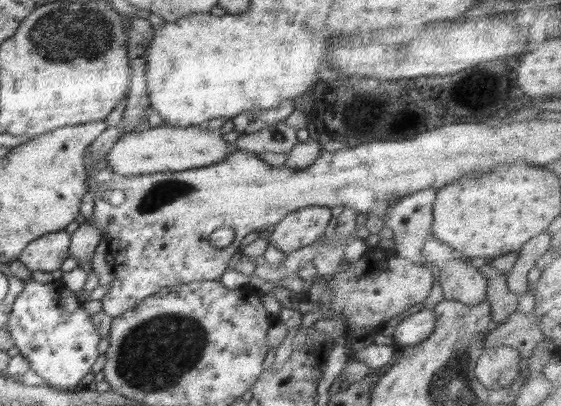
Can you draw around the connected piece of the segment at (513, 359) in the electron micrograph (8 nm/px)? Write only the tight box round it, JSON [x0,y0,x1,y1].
[474,346,521,390]

